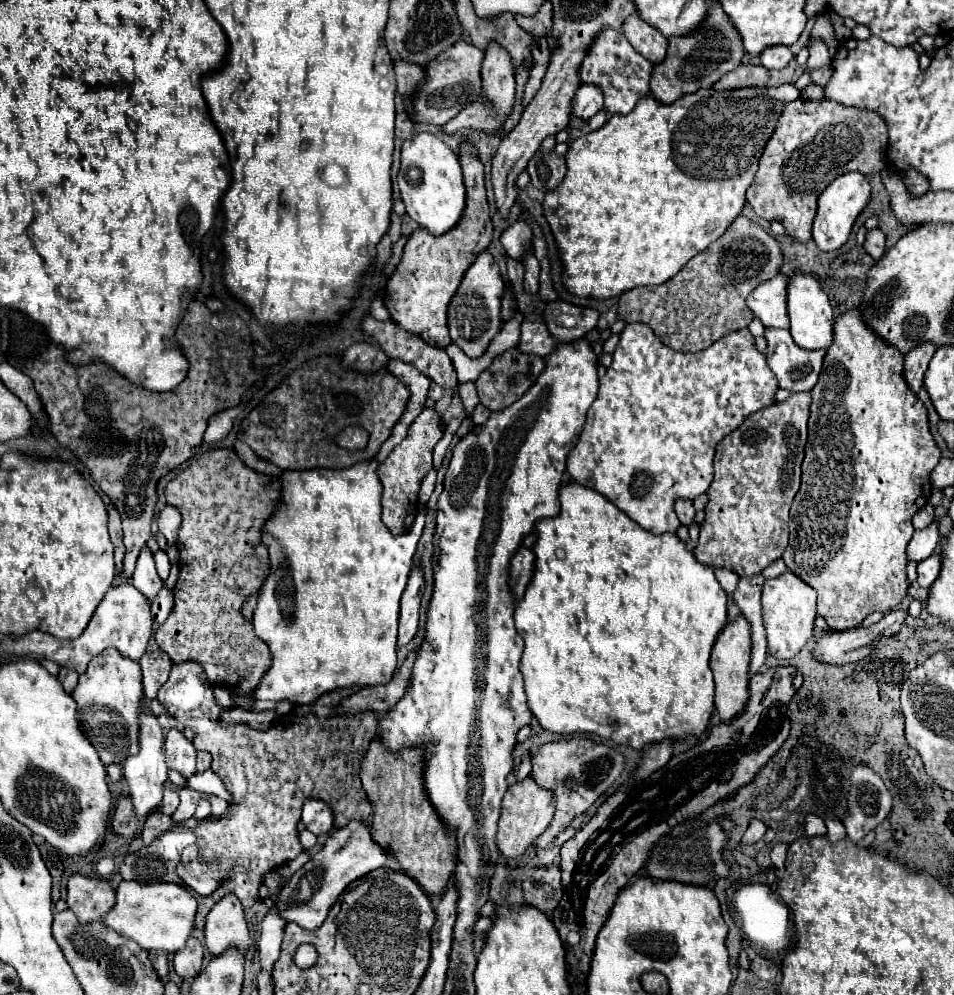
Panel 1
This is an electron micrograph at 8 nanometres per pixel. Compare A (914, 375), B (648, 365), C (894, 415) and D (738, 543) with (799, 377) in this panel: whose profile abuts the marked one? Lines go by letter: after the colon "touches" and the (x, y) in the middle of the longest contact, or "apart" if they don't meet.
A: apart
B: touches (771, 370)
C: touches (820, 370)
D: touches (800, 391)

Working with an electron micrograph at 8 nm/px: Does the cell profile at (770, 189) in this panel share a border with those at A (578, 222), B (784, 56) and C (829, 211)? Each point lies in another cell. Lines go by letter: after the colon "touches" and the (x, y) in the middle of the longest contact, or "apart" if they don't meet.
A: touches (766, 144)
B: apart
C: touches (825, 188)

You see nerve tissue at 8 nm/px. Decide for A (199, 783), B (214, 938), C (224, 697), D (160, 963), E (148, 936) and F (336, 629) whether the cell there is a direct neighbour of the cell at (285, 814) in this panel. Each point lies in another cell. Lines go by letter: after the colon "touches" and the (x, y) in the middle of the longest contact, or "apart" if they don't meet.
A: touches (223, 783)
B: touches (219, 900)
C: touches (216, 700)
D: apart
E: touches (196, 908)
F: touches (327, 693)

